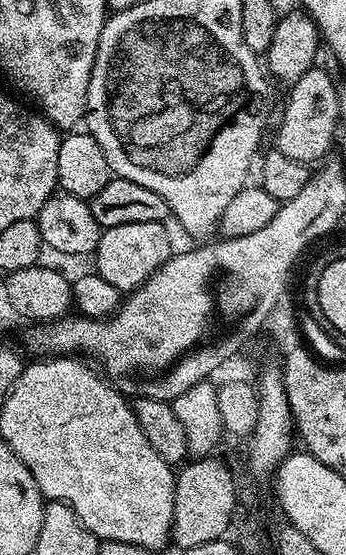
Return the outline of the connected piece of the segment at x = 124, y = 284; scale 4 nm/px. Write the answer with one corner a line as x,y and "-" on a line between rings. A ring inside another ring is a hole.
162,222
150,224
118,224
109,226
101,233
94,255
95,273
122,292
137,290
140,285
174,253
169,227

